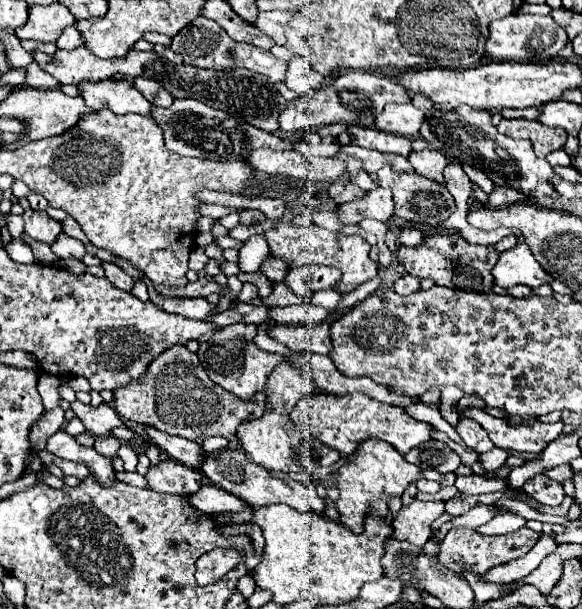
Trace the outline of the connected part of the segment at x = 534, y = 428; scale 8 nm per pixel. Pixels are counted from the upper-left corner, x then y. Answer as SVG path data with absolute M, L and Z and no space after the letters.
M466 408L466 410L458 410L458 412L460 412L460 416L468 416L468 418L476 420L488 432L494 446L514 450L514 452L540 454L540 450L544 450L544 446L548 446L548 442L552 442L552 438L560 436L562 426L564 426L562 422L542 424L540 420L512 426L512 424L508 424L508 420L494 418L488 412L478 410L478 408Z

